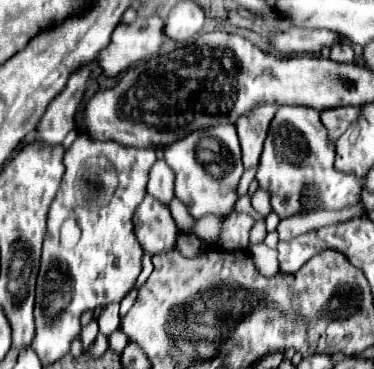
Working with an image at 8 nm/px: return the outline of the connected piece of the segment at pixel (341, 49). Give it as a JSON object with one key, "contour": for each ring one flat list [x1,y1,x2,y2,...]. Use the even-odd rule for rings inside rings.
{"contour":[[336,42,332,48,330,48,330,60,334,62,352,62,354,60,354,52,350,48,348,42]]}

